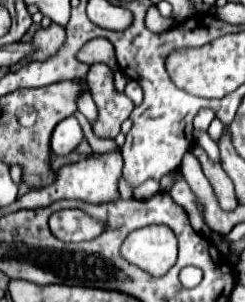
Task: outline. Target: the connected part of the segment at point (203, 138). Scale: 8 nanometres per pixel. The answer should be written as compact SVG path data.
M194 130L194 138L198 145L200 145L206 153L209 155L209 157L217 162L220 160L220 153L218 145L215 141L213 141L207 132L199 132L197 130Z

